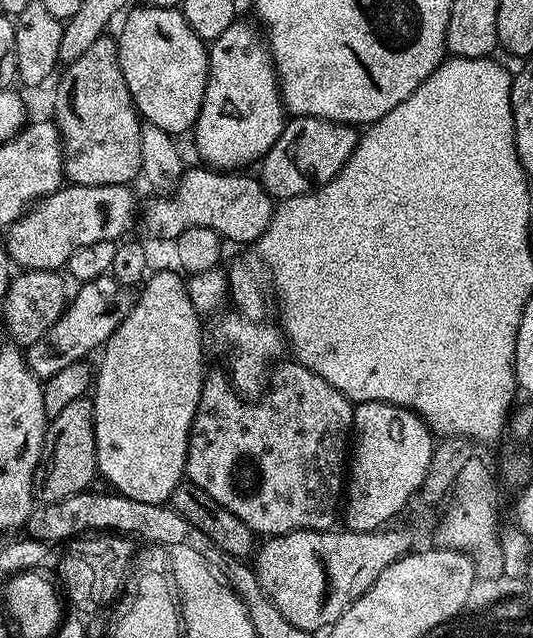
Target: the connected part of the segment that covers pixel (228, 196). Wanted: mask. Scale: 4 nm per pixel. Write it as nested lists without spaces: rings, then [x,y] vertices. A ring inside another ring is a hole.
[[[209,166],[187,167],[182,181],[173,192],[158,194],[154,200],[145,201],[140,212],[140,224],[150,236],[173,242],[184,230],[204,226],[225,241],[238,244],[255,243],[267,229],[274,216],[275,203],[257,177],[244,176],[242,172],[225,172]]]

